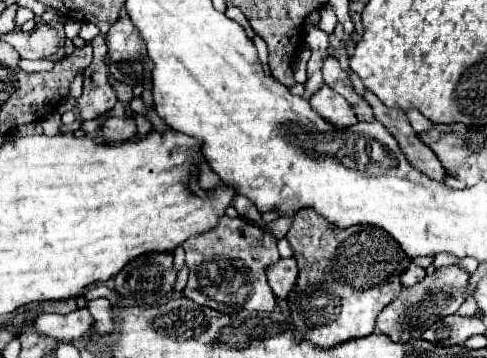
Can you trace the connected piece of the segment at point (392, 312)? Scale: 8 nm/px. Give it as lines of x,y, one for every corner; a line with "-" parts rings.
441,267
433,275
425,277
413,287
405,287
393,303
389,303
377,317
377,329
389,335
393,341
409,341
411,337
421,337
421,331
435,323
437,319
451,315
463,303
463,287
469,283
469,275
459,267

